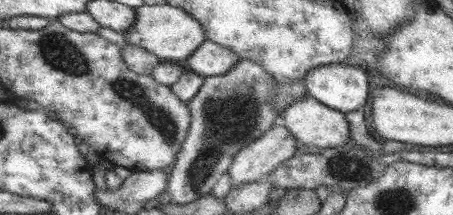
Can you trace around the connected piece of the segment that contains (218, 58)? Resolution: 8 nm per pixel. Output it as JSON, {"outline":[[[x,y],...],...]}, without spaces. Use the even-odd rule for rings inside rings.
{"outline":[[[208,39],[189,59],[192,70],[202,76],[220,76],[228,74],[238,66],[242,57],[231,48]]]}

